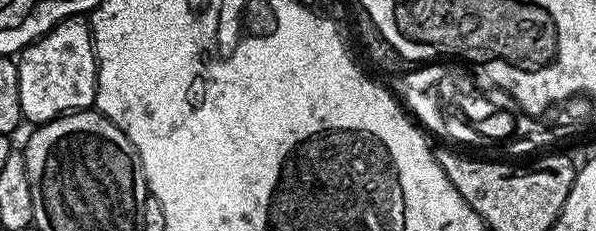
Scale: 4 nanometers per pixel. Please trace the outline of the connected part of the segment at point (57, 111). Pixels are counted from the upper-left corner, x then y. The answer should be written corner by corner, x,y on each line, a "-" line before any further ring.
70,16
69,18
65,18
60,24
54,24
52,28
48,30
48,32
45,33
44,36
38,36
36,40
32,42
32,44
26,44
23,47
23,51
18,53
17,56
17,63
19,66
19,97
21,98
21,114
23,115
23,120
26,121
26,123
31,123
31,126
38,126
41,124
48,124
50,120
56,120
59,116
65,116
69,112
81,112
87,109
90,109
92,105
95,103
95,92
99,88
99,62
95,59
95,40
91,37
91,26
90,23
86,19
84,19
83,16

